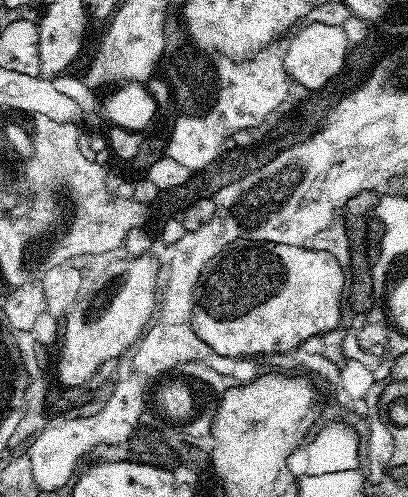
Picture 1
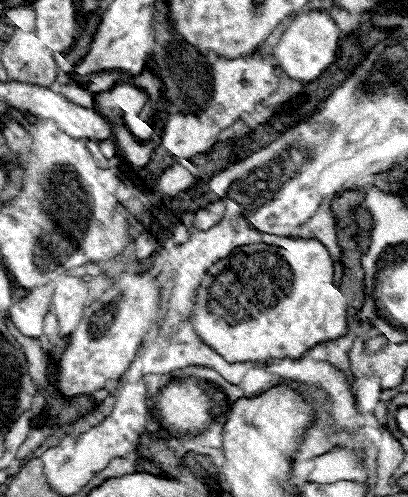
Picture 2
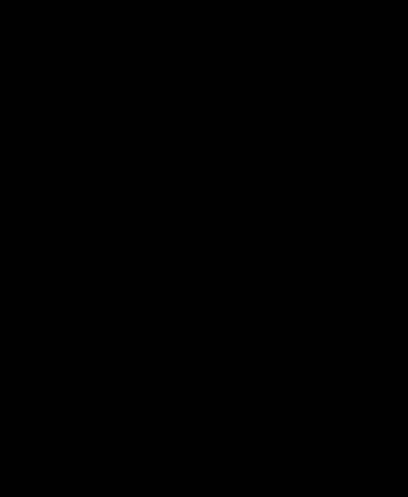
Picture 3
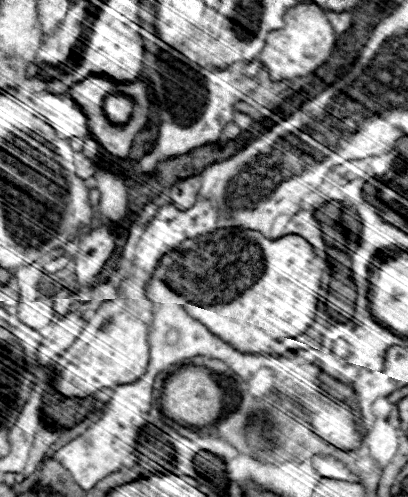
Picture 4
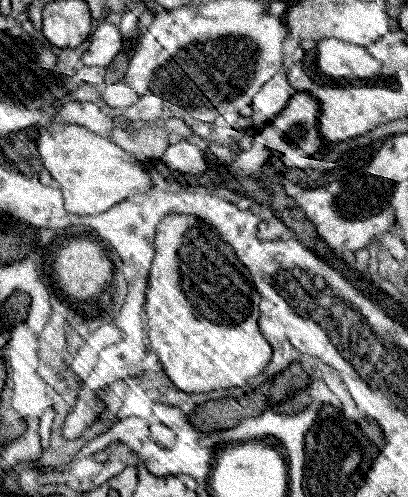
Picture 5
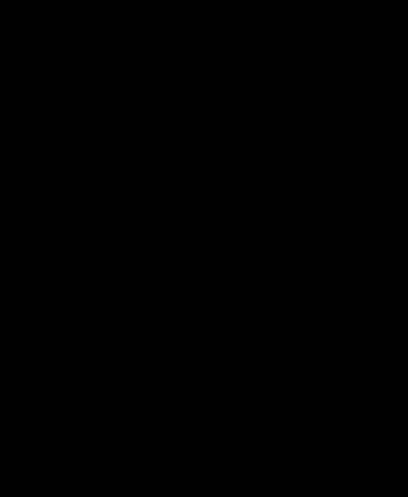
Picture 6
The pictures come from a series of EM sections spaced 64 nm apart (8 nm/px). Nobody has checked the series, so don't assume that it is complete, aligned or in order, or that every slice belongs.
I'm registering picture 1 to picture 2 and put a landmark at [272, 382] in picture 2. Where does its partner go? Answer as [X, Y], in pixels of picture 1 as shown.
[263, 375]

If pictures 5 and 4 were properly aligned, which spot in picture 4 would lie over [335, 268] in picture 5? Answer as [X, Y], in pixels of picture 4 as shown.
[241, 142]

